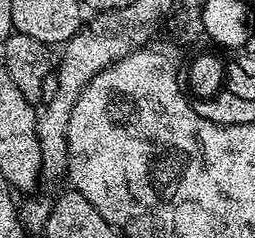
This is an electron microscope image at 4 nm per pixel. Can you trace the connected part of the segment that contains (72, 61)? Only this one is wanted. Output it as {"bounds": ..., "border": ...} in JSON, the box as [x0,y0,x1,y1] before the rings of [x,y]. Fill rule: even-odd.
{"bounds":[35,25,133,178],"border":[[[95,25],[92,29],[84,28],[62,46],[63,58],[58,58],[57,74],[60,79],[60,90],[57,96],[48,105],[38,110],[35,122],[41,143],[41,159],[43,160],[44,174],[49,178],[63,177],[67,172],[67,124],[69,115],[73,115],[73,107],[84,89],[100,69],[120,61],[126,53],[132,52],[133,44],[127,37],[107,37],[103,26]]]}

